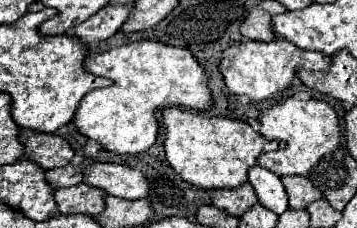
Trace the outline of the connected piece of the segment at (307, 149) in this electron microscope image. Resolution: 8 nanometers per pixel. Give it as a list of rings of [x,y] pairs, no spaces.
[[[298,97],[282,99],[276,105],[262,111],[258,123],[260,123],[260,133],[266,139],[280,139],[286,143],[286,147],[278,151],[262,153],[258,157],[258,165],[266,167],[278,177],[308,175],[310,169],[322,159],[322,155],[334,151],[340,143],[338,117],[326,101],[318,101],[318,99],[298,99]]]

